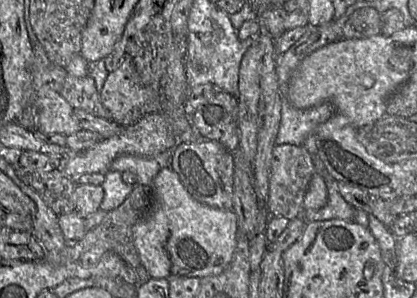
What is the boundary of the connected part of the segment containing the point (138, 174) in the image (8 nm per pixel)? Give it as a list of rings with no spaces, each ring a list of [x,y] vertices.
[[[163,151],[154,157],[122,154],[114,159],[110,170],[121,172],[126,182],[149,187],[158,173],[168,167],[169,153]]]

